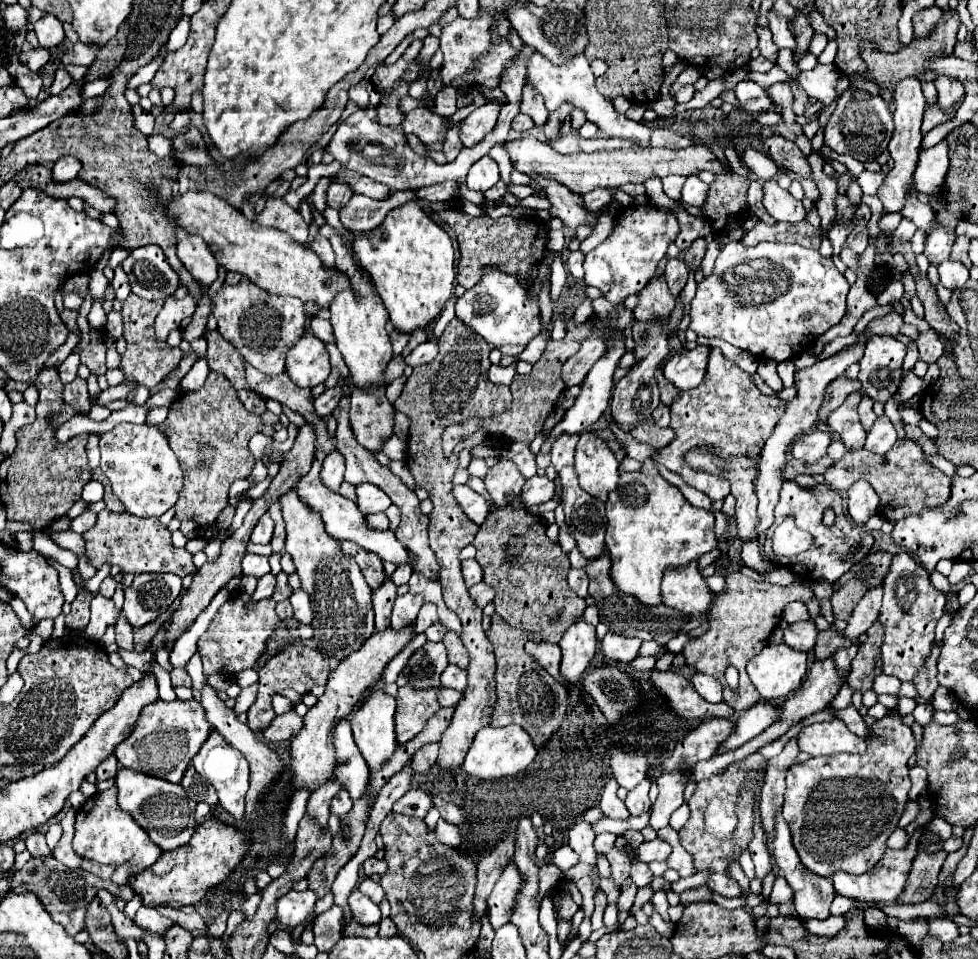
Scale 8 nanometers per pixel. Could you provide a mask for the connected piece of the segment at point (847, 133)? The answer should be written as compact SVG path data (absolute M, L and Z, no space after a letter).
M849 87L837 99L837 107L829 117L823 133L825 133L825 143L835 153L851 155L865 163L877 159L887 149L893 135L893 115L889 111L889 105L881 97L873 97L863 89Z

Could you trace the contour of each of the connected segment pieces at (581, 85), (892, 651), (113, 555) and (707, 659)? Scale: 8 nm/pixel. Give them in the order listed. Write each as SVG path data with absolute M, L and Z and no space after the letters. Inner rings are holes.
M533 53L533 57L531 57L529 63L527 63L527 77L525 77L525 79L531 81L531 83L539 89L539 93L541 93L543 99L545 99L547 111L555 111L559 105L569 103L569 105L573 105L573 107L585 111L587 119L593 121L593 123L599 127L599 131L607 133L607 137L631 139L635 147L643 147L643 149L649 147L649 137L651 137L653 129L649 129L649 127L643 125L643 123L635 123L635 121L631 121L631 119L627 119L625 115L621 115L621 113L615 111L613 103L607 101L607 99L595 89L595 75L593 75L593 71L589 69L589 61L583 57L583 53L577 55L577 57L573 57L573 61L561 65L561 67L549 63L549 61L543 59L539 53Z
M897 553L883 581L883 605L879 613L879 623L885 631L881 645L883 673L901 681L911 681L915 677L917 669L921 669L925 657L929 657L933 649L935 625L943 611L945 595L931 585L929 573L909 553Z
M103 509L97 513L95 525L83 533L87 543L87 557L95 569L103 565L117 565L125 573L175 573L185 577L193 569L191 553L187 549L177 549L171 541L171 531L161 525L159 517L133 517L131 513L113 513Z
M733 571L725 577L727 589L721 595L715 595L713 607L707 611L707 619L711 621L709 631L705 631L701 637L689 641L683 649L687 665L695 667L699 673L711 675L721 681L723 685L723 701L733 707L735 711L745 711L751 709L753 705L759 703L759 693L753 687L753 683L747 677L745 665L761 653L763 645L769 643L773 631L781 623L781 613L783 607L789 601L811 601L813 599L813 589L807 581L793 581L789 585L771 585L771 583L761 583L755 581L739 571ZM733 665L739 671L739 695L735 697L725 683L725 669Z

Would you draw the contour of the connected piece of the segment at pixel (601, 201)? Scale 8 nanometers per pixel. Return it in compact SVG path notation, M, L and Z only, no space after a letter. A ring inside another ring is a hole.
M599 187L599 189L593 189L589 193L583 195L583 201L585 201L585 207L587 209L601 209L605 205L609 205L613 201L613 189L605 189L605 187Z

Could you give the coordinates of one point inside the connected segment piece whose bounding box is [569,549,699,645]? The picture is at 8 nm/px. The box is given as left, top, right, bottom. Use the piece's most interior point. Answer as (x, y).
(624, 615)

